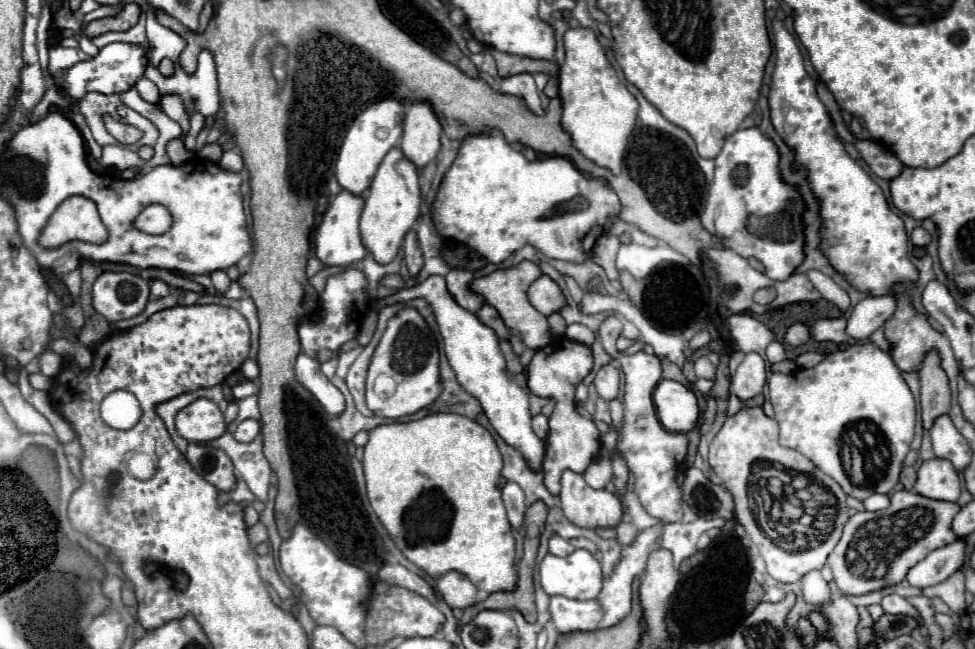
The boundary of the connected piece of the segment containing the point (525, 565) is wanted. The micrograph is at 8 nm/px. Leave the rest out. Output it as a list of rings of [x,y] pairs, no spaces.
[[[525,544],[525,554],[523,554],[519,566],[517,566],[517,584],[515,584],[513,590],[493,592],[483,602],[477,602],[477,604],[473,604],[473,608],[465,608],[463,610],[463,616],[461,616],[458,624],[459,632],[481,610],[517,608],[519,612],[523,612],[527,622],[535,622],[537,620],[535,592],[533,592],[533,566],[535,566],[537,548],[539,548],[539,544]]]

